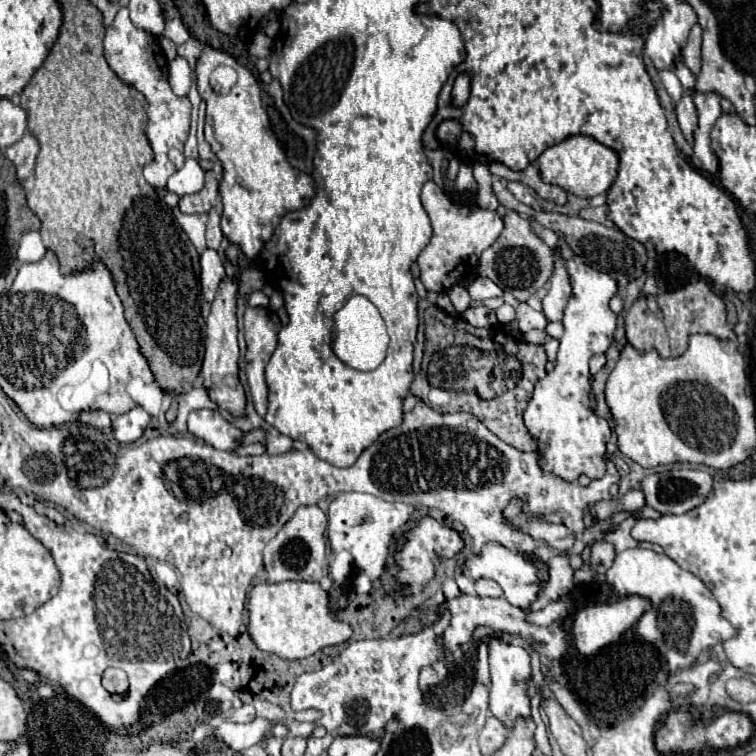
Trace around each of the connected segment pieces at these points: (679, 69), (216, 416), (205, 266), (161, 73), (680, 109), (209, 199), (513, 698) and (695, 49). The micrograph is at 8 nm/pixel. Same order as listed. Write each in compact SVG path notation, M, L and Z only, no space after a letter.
M676 62L671 70L677 75L683 88L694 90L695 77L682 62Z
M199 409L199 411L191 411L189 419L187 419L187 429L191 435L203 439L205 443L209 443L215 449L223 449L223 451L233 451L239 443L237 439L243 437L243 433L231 425L229 421L225 421L221 417L219 411L213 409Z
M205 249L201 255L201 291L207 303L215 299L215 293L219 289L219 283L225 277L225 267L213 249Z
M123 7L115 21L107 27L105 39L105 59L109 67L117 73L119 79L139 89L147 99L147 137L153 147L153 161L143 167L143 177L153 189L165 189L169 175L173 175L177 169L183 167L183 145L189 135L189 121L191 121L191 103L187 97L177 97L167 81L167 59L163 57L163 51L159 47L159 41L155 35L137 29L129 19L129 9Z
M685 91L683 99L677 103L677 117L679 117L679 127L683 135L687 137L689 143L693 143L693 133L697 127L697 115L695 115L695 105L691 101L691 91Z
M207 171L205 187L199 193L181 197L179 209L183 209L183 213L209 213L209 209L215 205L219 197L219 183L221 183L221 175L215 171Z
M491 639L489 643L489 663L491 663L491 695L489 695L489 711L497 717L507 729L513 729L519 717L531 717L529 697L525 691L525 683L531 677L529 653L519 645L509 645L503 639Z
M693 25L687 45L681 51L681 61L697 75L701 69L701 27Z

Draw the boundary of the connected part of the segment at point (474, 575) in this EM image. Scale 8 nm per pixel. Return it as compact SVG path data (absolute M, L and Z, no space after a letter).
M487 543L481 553L477 553L475 557L469 557L463 563L463 575L469 577L473 583L477 579L491 579L495 583L501 585L501 589L505 591L505 599L515 605L515 607L527 607L537 599L539 593L539 579L537 579L537 571L535 567L521 555L521 553L511 553L507 551L507 547L499 545L499 543Z

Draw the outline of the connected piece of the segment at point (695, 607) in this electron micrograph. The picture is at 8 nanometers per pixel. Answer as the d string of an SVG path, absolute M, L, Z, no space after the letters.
M641 547L625 549L617 553L615 565L607 571L605 579L619 597L641 595L651 603L651 607L639 617L635 631L643 641L659 649L671 673L691 667L703 649L709 649L735 635L731 623L721 617L721 607L705 583L691 571L681 569L665 553L659 555Z

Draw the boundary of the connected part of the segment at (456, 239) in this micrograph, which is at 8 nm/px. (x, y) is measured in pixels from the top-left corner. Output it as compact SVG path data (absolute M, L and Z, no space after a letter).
M433 181L423 185L421 203L433 227L433 237L429 245L417 257L417 265L421 271L421 283L425 285L427 291L445 293L453 287L455 281L459 281L465 275L465 261L467 261L467 271L473 271L477 267L481 251L493 245L495 239L499 237L503 229L503 219L499 217L497 211L485 211L485 209L471 211L467 207L453 205L449 197Z

